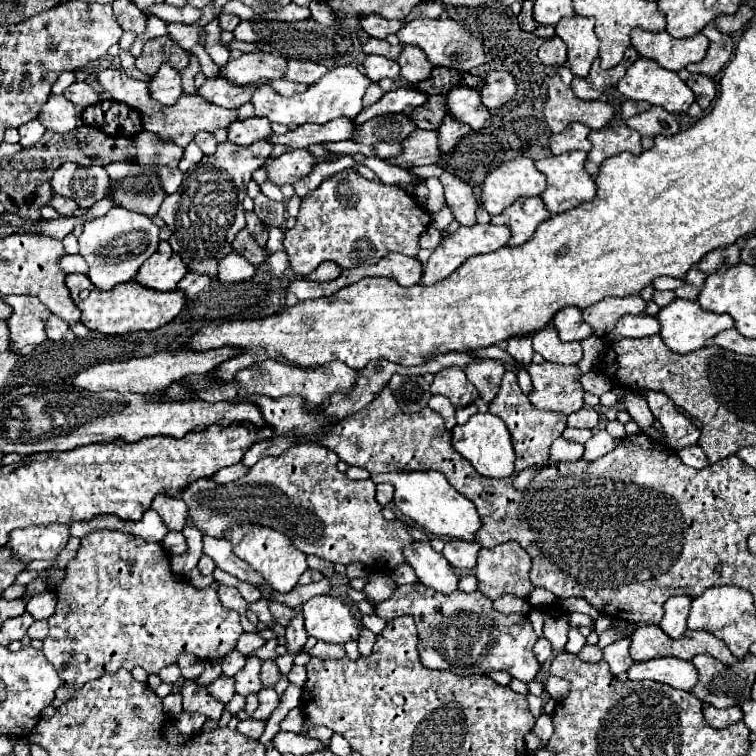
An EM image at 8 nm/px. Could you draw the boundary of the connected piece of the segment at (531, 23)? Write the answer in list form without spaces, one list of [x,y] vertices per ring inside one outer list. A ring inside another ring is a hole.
[[[534,1],[522,3],[522,13],[518,15],[518,23],[520,23],[522,31],[536,31],[536,27],[538,27],[538,23],[532,17],[532,7],[534,7]]]

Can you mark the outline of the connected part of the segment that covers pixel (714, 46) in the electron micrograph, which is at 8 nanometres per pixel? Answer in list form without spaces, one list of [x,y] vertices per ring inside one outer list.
[[[706,25],[702,29],[702,33],[710,39],[710,45],[708,45],[708,53],[702,61],[698,63],[692,63],[688,65],[686,69],[690,73],[704,73],[704,75],[710,75],[714,77],[732,57],[732,49],[734,49],[734,41],[730,35],[724,35],[720,33],[714,25]]]

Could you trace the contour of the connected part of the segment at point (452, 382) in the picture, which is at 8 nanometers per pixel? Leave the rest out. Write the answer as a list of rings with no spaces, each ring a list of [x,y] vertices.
[[[446,367],[444,371],[438,371],[430,385],[430,393],[450,399],[456,409],[456,423],[466,423],[474,413],[488,411],[488,405],[480,399],[476,387],[458,367]]]

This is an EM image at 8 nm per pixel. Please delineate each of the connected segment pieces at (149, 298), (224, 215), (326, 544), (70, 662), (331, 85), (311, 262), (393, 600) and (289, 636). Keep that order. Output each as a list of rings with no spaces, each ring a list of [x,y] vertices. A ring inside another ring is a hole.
[[[68,275],[66,281],[72,299],[76,301],[76,305],[82,309],[82,323],[94,331],[106,333],[106,335],[124,335],[124,333],[132,333],[132,331],[152,331],[158,329],[166,323],[170,323],[186,305],[188,297],[184,295],[184,291],[152,291],[136,281],[126,283],[126,285],[116,285],[116,289],[112,291],[98,291],[92,281],[86,275]],[[88,289],[90,295],[88,299],[80,297],[80,291]]]
[[[268,139],[256,141],[248,147],[224,141],[218,145],[214,155],[204,155],[198,167],[184,173],[184,181],[174,195],[168,195],[158,211],[158,215],[172,229],[174,239],[168,239],[172,249],[182,255],[190,271],[208,273],[216,279],[218,259],[230,253],[230,243],[236,233],[246,225],[242,201],[246,197],[246,185],[250,183],[252,171],[260,169],[272,153],[272,143]]]
[[[302,443],[294,445],[278,457],[264,457],[258,461],[246,477],[238,481],[218,485],[212,479],[196,481],[196,485],[188,485],[180,499],[188,505],[188,521],[186,525],[198,527],[204,535],[224,537],[234,525],[264,525],[276,529],[292,539],[296,549],[306,555],[318,555],[332,563],[354,563],[360,561],[368,567],[368,571],[392,573],[398,565],[406,563],[404,547],[412,545],[414,539],[408,531],[408,525],[400,519],[386,521],[382,517],[382,507],[374,497],[376,483],[372,479],[366,481],[350,481],[346,473],[338,471],[338,455],[318,443]]]
[[[96,531],[82,539],[76,557],[66,567],[64,581],[56,587],[56,599],[56,613],[48,619],[50,633],[42,647],[42,653],[62,681],[52,701],[54,707],[64,705],[76,689],[104,673],[116,673],[118,669],[132,671],[134,667],[158,673],[162,667],[174,665],[182,653],[192,653],[202,661],[222,659],[234,651],[236,639],[244,631],[238,613],[220,603],[214,587],[196,589],[172,571],[168,553],[160,543],[116,531]]]
[[[336,67],[332,71],[328,71],[320,81],[312,83],[304,93],[300,95],[292,95],[292,97],[282,97],[276,91],[272,91],[268,85],[260,87],[254,97],[252,97],[252,105],[256,109],[258,117],[266,117],[272,123],[296,123],[296,125],[304,125],[304,123],[326,123],[338,117],[356,117],[362,111],[362,95],[368,89],[368,85],[372,83],[372,79],[368,79],[366,75],[362,75],[356,67]]]
[[[354,169],[342,173],[346,185],[320,185],[300,205],[294,229],[284,231],[284,249],[298,275],[312,273],[322,261],[334,261],[342,269],[372,265],[390,251],[416,257],[418,237],[430,225],[428,211],[398,185],[364,179]]]
[[[400,585],[388,601],[374,607],[378,617],[386,621],[412,615],[420,635],[420,657],[430,669],[450,669],[456,675],[486,675],[490,669],[504,669],[520,681],[530,681],[538,673],[538,661],[532,653],[536,633],[528,615],[504,615],[492,607],[492,599],[484,593],[456,591],[450,597],[436,593],[424,585]]]
[[[294,607],[294,617],[290,621],[290,625],[286,627],[286,645],[290,653],[296,653],[300,647],[304,647],[308,635],[304,631],[304,619],[302,619],[302,607]]]

